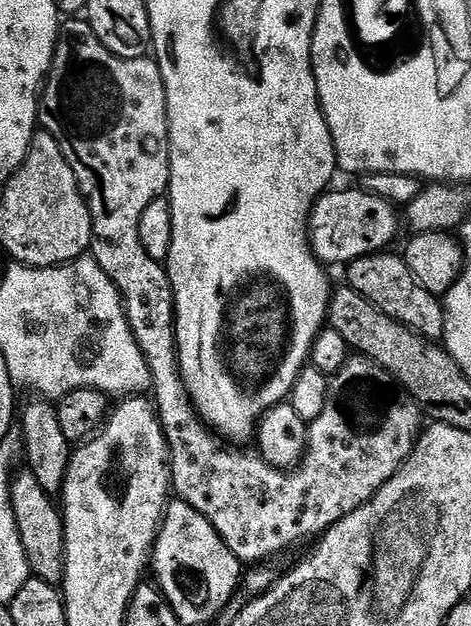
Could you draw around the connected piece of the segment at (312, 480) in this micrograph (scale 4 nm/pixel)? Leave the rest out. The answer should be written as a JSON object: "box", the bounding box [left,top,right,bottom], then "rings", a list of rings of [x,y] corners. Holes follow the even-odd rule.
{"box":[39,16,421,563],"rings":[[[79,16],[64,21],[59,27],[59,36],[59,44],[55,48],[55,59],[51,62],[51,73],[45,79],[45,89],[41,94],[39,122],[42,129],[46,133],[51,134],[53,140],[57,140],[57,144],[69,164],[69,168],[73,168],[73,172],[77,176],[79,189],[82,190],[83,197],[87,199],[87,206],[91,209],[92,236],[90,253],[93,255],[97,265],[105,272],[105,276],[109,276],[109,280],[117,287],[119,295],[123,297],[123,311],[127,317],[127,323],[137,340],[137,348],[141,348],[141,356],[145,358],[145,364],[151,373],[151,390],[153,395],[155,394],[153,406],[157,411],[160,427],[167,438],[167,449],[175,446],[175,453],[169,456],[171,485],[174,493],[177,495],[178,501],[195,508],[213,526],[215,531],[221,536],[221,540],[225,540],[225,544],[231,547],[233,556],[237,556],[240,563],[266,563],[266,558],[271,558],[274,554],[279,554],[282,550],[287,550],[290,546],[295,546],[298,542],[305,541],[306,538],[312,538],[312,540],[318,539],[327,533],[330,526],[337,525],[345,516],[349,516],[354,510],[361,508],[366,502],[371,501],[372,496],[403,467],[403,463],[406,462],[407,457],[414,450],[416,441],[421,433],[421,425],[419,426],[421,411],[419,405],[407,395],[406,390],[400,386],[399,381],[385,368],[381,368],[376,362],[368,358],[351,356],[348,357],[346,362],[341,364],[338,371],[330,375],[327,384],[327,394],[324,396],[324,406],[321,408],[320,414],[309,422],[309,429],[306,431],[306,449],[303,452],[302,458],[297,463],[297,468],[279,469],[271,466],[258,453],[252,452],[252,454],[246,454],[243,451],[246,449],[225,444],[224,439],[209,429],[207,423],[199,417],[199,413],[192,407],[191,400],[187,396],[187,390],[183,387],[183,377],[179,374],[179,357],[175,345],[175,293],[167,275],[167,267],[162,261],[151,259],[146,254],[146,250],[142,246],[141,236],[138,234],[138,226],[142,213],[145,212],[150,202],[155,198],[164,197],[168,193],[171,184],[171,141],[167,131],[167,93],[165,92],[165,80],[161,76],[161,68],[154,57],[151,56],[118,58],[113,52],[109,52],[109,48],[94,34],[90,23]],[[247,490],[263,490],[263,514],[247,514],[246,508],[243,507],[243,497],[246,496]]]}

